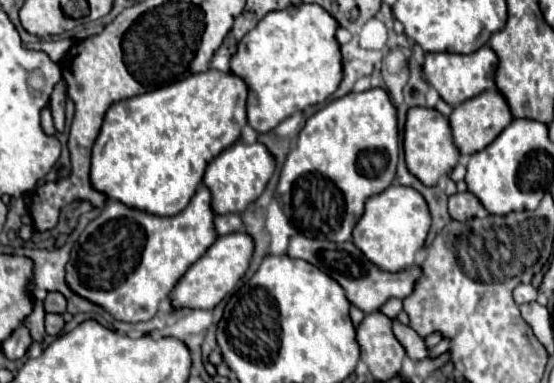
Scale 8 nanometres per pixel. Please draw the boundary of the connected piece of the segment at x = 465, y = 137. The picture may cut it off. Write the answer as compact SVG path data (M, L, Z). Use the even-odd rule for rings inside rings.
M489 89L473 99L467 99L465 103L457 105L453 109L453 113L449 115L453 139L455 139L461 155L471 155L475 151L481 151L483 147L487 147L511 121L513 121L513 115L507 105L507 99L497 89Z

